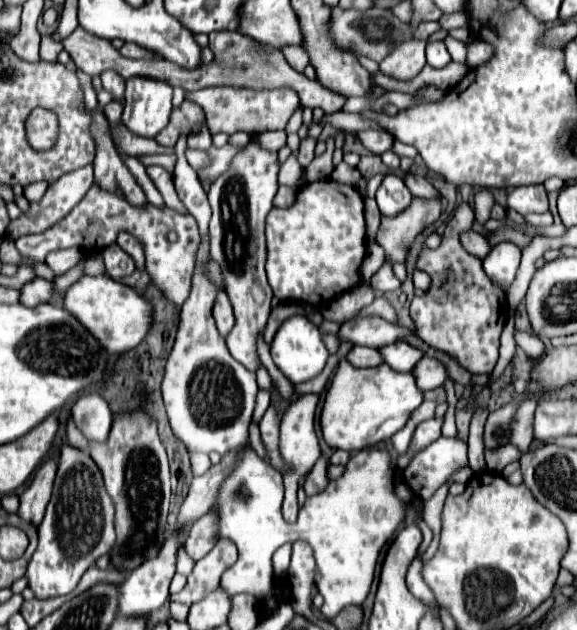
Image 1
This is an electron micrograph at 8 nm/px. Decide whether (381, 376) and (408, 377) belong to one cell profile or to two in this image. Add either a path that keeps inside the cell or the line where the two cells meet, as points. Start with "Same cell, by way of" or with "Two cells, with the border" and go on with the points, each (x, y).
Same cell, by way of (395, 383)

